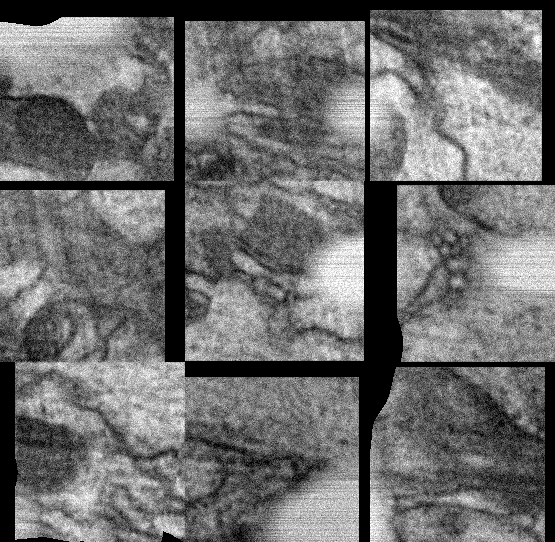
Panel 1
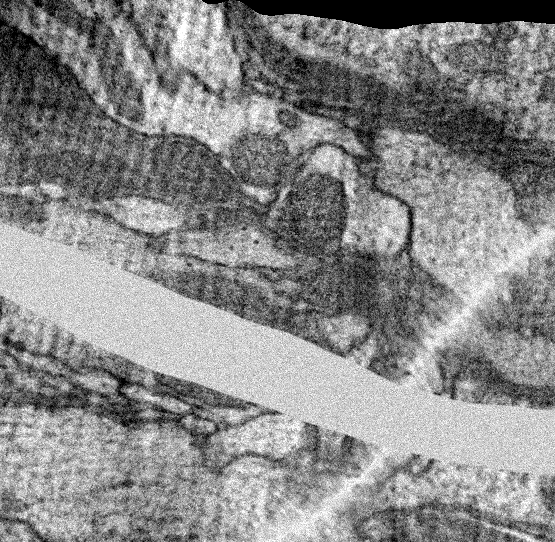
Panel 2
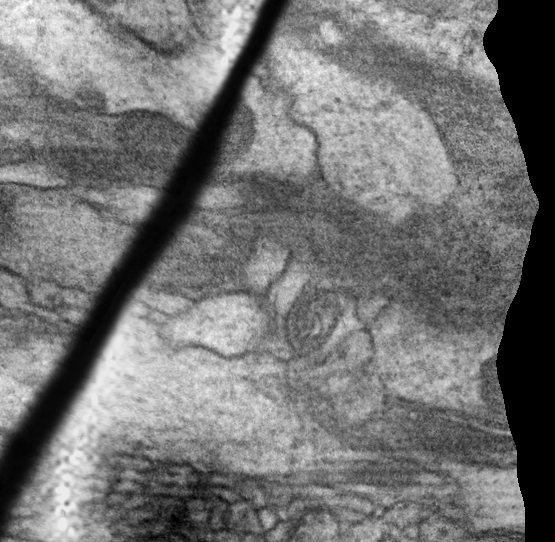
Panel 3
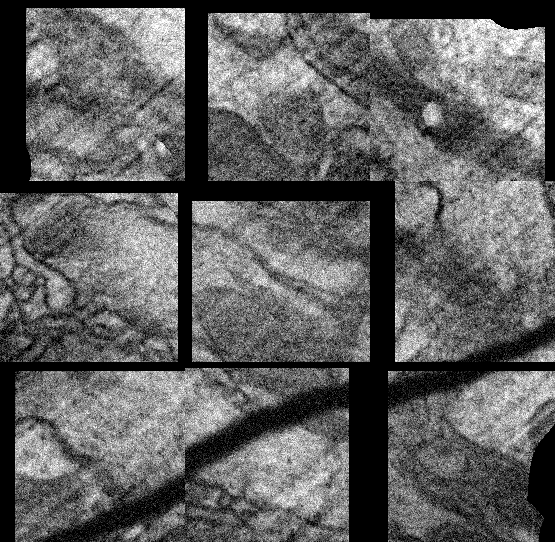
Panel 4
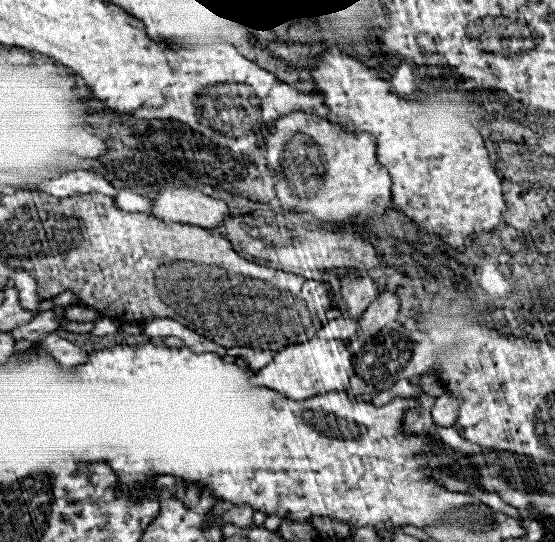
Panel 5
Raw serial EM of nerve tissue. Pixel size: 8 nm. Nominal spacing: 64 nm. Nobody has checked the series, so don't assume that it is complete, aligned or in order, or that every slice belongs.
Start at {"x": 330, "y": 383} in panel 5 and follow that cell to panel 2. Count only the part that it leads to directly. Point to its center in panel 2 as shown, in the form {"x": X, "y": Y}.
{"x": 278, "y": 433}

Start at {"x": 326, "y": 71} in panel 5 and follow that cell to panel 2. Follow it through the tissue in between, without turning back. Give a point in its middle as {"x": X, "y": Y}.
{"x": 465, "y": 234}

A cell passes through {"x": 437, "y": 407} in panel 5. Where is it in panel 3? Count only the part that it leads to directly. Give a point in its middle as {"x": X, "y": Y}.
{"x": 354, "y": 411}

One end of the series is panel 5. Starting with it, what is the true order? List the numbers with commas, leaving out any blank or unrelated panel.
5, 4, 3, 1, 2

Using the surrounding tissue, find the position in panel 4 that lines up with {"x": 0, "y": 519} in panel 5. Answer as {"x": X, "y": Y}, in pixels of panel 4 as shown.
{"x": 26, "y": 519}

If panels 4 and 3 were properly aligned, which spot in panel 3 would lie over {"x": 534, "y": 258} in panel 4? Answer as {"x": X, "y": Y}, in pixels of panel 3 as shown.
{"x": 429, "y": 184}

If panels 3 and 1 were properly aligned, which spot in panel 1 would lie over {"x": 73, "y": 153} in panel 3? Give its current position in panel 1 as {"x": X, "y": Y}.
{"x": 529, "y": 483}

